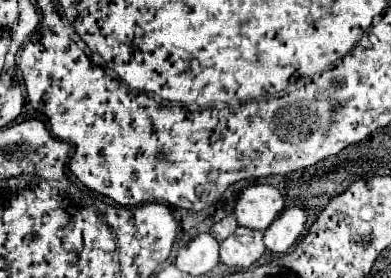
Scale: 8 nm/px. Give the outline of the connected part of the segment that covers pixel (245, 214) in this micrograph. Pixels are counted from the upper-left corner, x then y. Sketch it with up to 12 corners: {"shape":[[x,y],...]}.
{"shape":[[257,183],[237,197],[243,227],[265,231],[283,209],[279,189]]}

